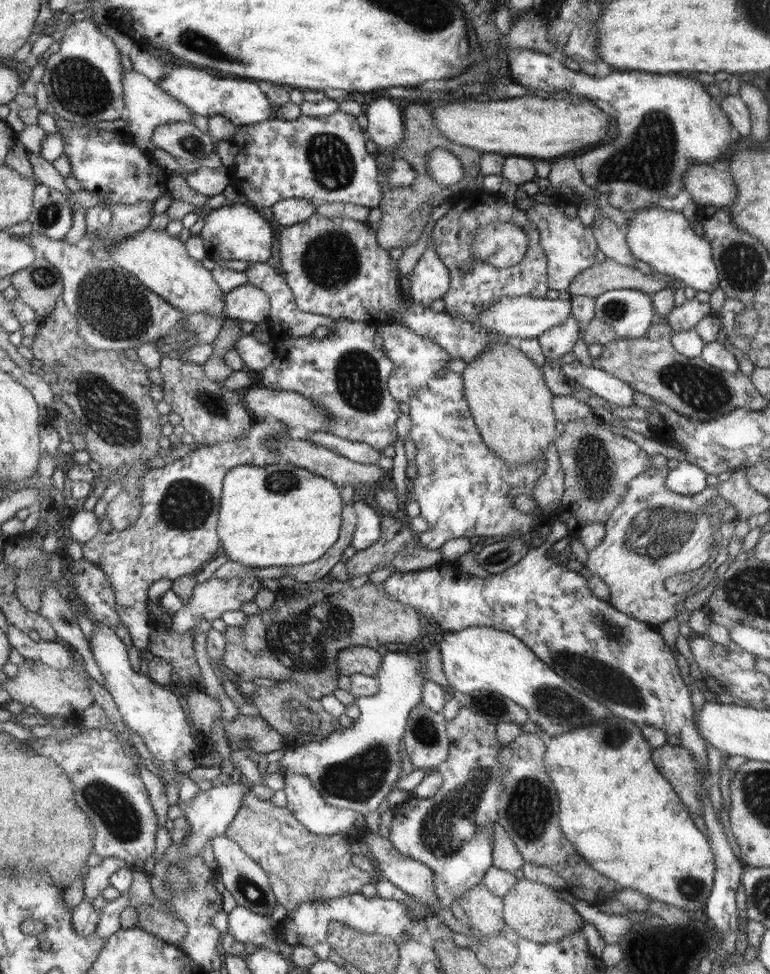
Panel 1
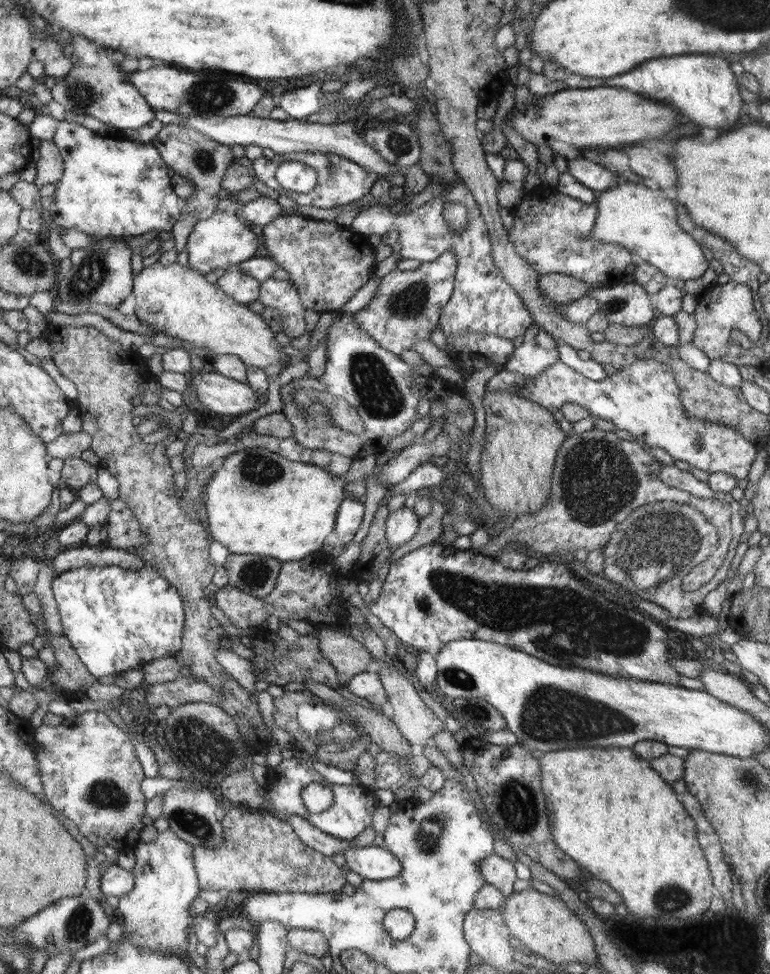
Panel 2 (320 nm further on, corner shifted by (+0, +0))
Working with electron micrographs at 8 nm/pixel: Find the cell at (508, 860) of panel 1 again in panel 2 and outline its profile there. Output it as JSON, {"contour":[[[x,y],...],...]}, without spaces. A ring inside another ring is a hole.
{"contour":[[[494,853],[492,856],[487,856],[478,865],[485,882],[495,886],[506,896],[514,892],[512,886],[514,886],[517,877],[512,861]]]}

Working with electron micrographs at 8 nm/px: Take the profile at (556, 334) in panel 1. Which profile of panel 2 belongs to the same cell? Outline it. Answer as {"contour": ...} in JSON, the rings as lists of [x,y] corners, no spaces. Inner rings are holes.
{"contour":[[[532,324],[523,337],[522,344],[512,351],[503,364],[506,370],[522,376],[538,376],[559,361],[558,341],[545,330]]]}

